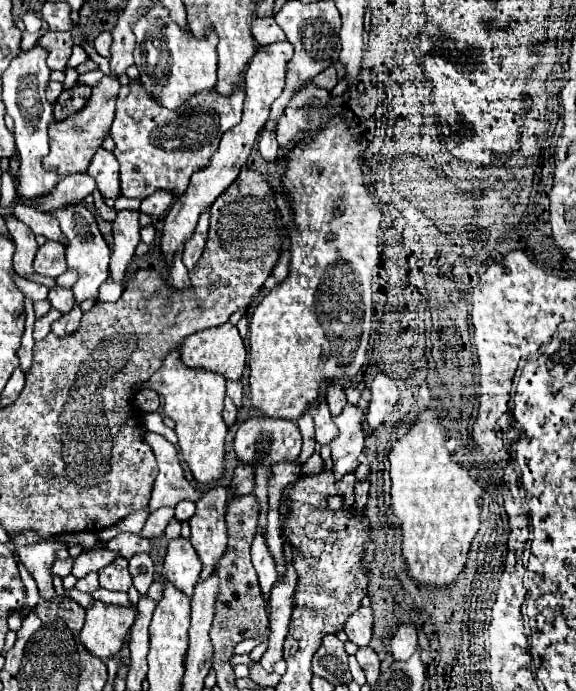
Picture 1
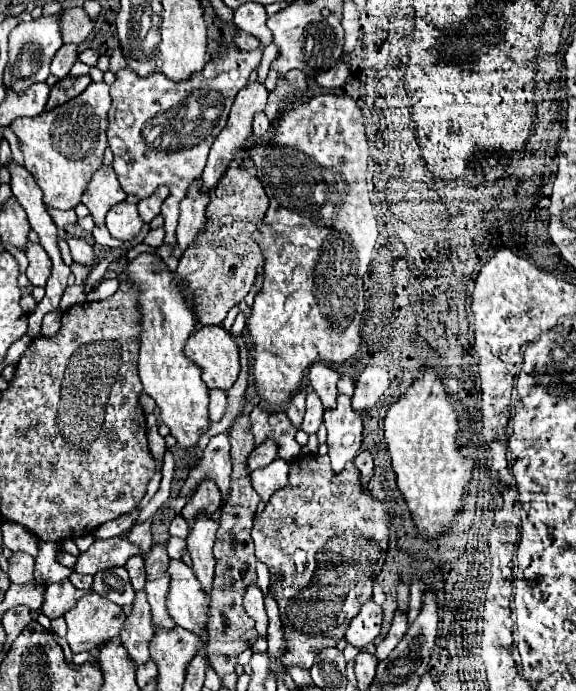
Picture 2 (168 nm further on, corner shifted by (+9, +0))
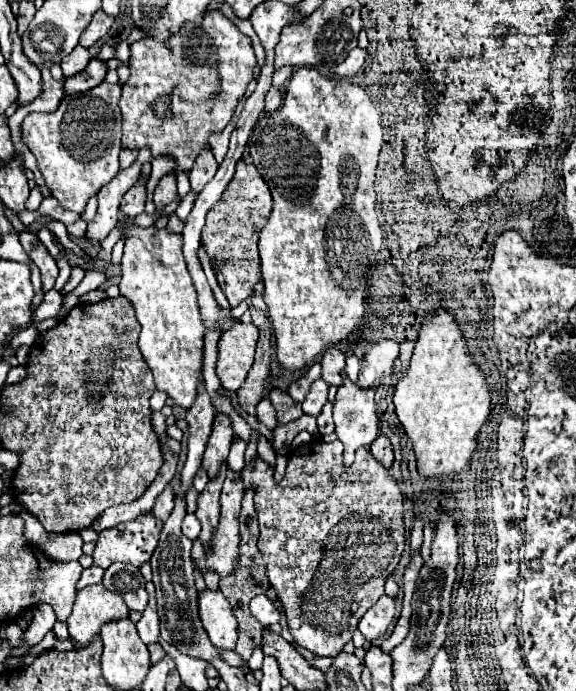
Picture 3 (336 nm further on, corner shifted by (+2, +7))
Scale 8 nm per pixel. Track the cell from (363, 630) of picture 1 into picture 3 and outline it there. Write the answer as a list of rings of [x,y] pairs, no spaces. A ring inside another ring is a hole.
[[[382,595],[378,603],[364,613],[364,617],[358,623],[358,629],[366,637],[366,641],[374,641],[386,633],[392,619],[394,619],[394,599]]]

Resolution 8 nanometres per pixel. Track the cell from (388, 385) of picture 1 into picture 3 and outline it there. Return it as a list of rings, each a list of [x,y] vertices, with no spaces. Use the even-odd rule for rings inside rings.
[[[380,339],[370,345],[368,353],[362,359],[358,385],[360,387],[376,387],[382,377],[392,373],[394,361],[398,357],[398,343],[390,339]]]

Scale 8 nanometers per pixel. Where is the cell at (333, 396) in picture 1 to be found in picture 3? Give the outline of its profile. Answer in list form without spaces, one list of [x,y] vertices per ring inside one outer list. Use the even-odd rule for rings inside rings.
[[[330,347],[322,355],[322,379],[330,385],[340,385],[342,371],[344,371],[344,353],[336,347]]]

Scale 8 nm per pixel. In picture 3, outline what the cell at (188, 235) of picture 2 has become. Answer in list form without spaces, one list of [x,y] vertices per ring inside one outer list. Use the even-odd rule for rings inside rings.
[[[204,149],[204,151],[198,155],[198,159],[196,159],[196,163],[194,163],[192,171],[190,171],[192,191],[194,191],[196,195],[198,195],[198,193],[202,191],[202,187],[214,177],[216,169],[218,169],[218,163],[216,163],[216,159],[214,159],[212,149]]]

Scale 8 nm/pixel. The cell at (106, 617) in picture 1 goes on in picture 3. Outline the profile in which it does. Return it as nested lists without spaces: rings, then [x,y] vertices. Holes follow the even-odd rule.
[[[90,585],[76,593],[74,609],[66,625],[70,637],[76,643],[86,645],[98,637],[104,623],[128,617],[128,613],[130,611],[120,595],[114,595],[104,585]]]

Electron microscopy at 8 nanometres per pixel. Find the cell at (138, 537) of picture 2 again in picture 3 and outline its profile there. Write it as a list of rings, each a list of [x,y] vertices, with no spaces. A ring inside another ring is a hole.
[[[166,487],[166,489],[156,497],[156,503],[154,503],[154,507],[152,507],[152,513],[154,513],[156,519],[166,521],[172,509],[174,509],[174,489],[172,489],[172,487]]]

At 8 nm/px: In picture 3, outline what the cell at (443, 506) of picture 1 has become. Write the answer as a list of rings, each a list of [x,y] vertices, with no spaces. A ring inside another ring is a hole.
[[[436,309],[422,319],[422,327],[418,333],[418,341],[410,359],[410,367],[398,379],[394,393],[396,415],[404,425],[408,437],[414,443],[414,453],[418,459],[418,471],[424,477],[440,477],[450,473],[460,473],[470,465],[470,457],[474,453],[474,439],[482,427],[482,411],[488,401],[482,397],[482,371],[470,357],[464,335],[456,323],[456,319],[446,309]]]

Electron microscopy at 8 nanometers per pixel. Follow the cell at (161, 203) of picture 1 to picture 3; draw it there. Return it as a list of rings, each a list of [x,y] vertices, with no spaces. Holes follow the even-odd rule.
[[[164,175],[158,183],[158,187],[154,189],[152,201],[158,209],[162,209],[168,203],[172,203],[174,197],[176,197],[176,175]]]

